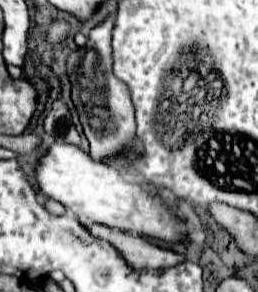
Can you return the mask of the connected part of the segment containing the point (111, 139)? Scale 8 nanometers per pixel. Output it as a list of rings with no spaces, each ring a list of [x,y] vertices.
[[[107,16],[101,24],[91,28],[87,46],[71,52],[65,62],[65,72],[71,82],[71,100],[77,108],[83,132],[91,144],[91,156],[95,160],[119,152],[135,136],[135,110],[129,90],[113,76],[111,70],[111,30],[113,16]]]

